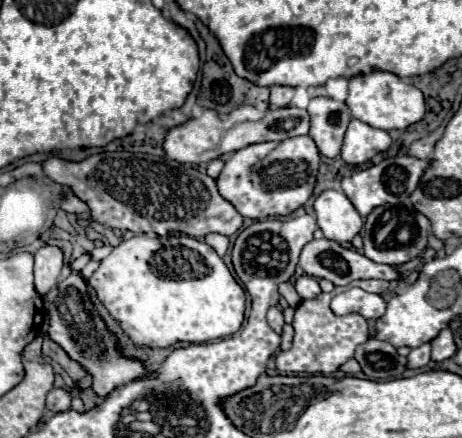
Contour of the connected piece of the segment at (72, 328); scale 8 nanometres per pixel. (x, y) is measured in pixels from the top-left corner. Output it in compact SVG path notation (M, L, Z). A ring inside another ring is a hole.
M78 273L68 275L52 291L46 293L46 313L48 321L42 325L42 333L50 335L52 341L56 341L74 361L92 373L92 389L96 395L104 397L114 387L132 381L140 373L146 373L138 361L130 361L116 351L116 339L112 333L108 333L104 321L94 315L94 307L88 297L88 285L80 279Z

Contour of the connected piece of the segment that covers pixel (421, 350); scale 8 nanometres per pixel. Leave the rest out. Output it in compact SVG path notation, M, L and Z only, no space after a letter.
M424 343L424 345L420 345L408 353L406 367L408 369L420 369L420 367L426 367L428 361L430 361L430 345Z

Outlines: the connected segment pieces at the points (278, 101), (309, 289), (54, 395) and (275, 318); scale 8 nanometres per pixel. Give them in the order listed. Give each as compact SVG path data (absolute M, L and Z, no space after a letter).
M274 85L272 91L270 91L270 103L272 105L278 105L278 107L286 107L286 105L290 105L292 95L294 95L294 87Z
M310 275L298 277L298 281L296 281L296 291L298 291L298 295L300 295L302 299L314 299L314 297L318 297L318 295L322 293L322 289L320 289L320 285L318 285L318 279L314 279L314 277L310 277Z
M52 389L46 397L46 409L50 409L52 413L60 413L60 411L68 411L70 409L70 393L66 389Z
M272 307L268 311L268 325L276 331L276 333L282 333L282 327L284 327L284 315L278 307Z

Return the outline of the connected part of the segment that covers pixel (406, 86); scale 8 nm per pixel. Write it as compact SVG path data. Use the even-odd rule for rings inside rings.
M370 71L370 73L360 73L360 75L350 77L346 105L354 119L360 119L384 131L406 129L408 125L420 121L426 113L422 91L410 83L404 83L402 79L398 79L398 75L390 71Z

